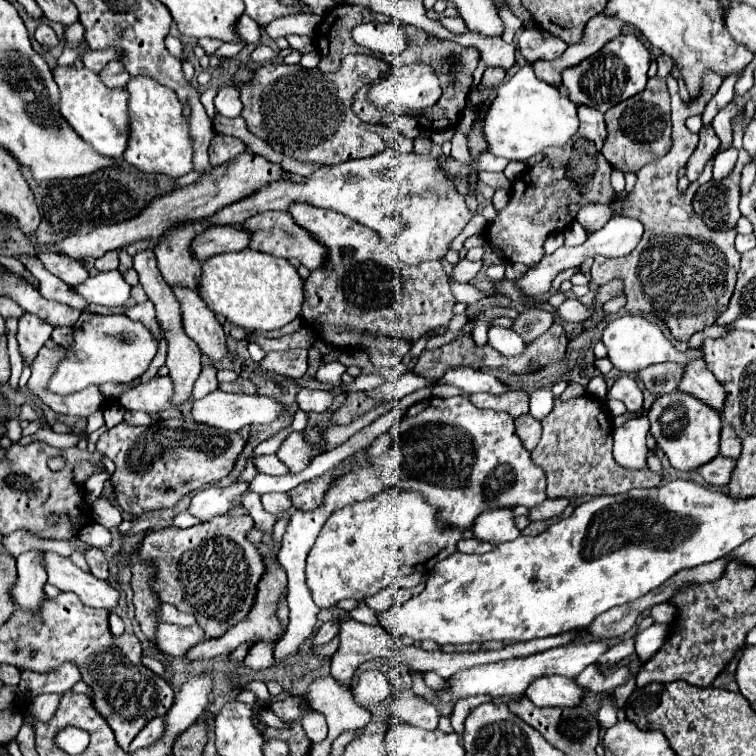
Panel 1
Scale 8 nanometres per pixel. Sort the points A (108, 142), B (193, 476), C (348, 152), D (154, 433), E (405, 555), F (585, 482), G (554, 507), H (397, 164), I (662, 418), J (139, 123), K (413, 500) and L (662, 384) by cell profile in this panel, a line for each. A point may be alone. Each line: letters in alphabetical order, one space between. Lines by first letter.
A
B D
C
E K
F
G
H
I
J
L

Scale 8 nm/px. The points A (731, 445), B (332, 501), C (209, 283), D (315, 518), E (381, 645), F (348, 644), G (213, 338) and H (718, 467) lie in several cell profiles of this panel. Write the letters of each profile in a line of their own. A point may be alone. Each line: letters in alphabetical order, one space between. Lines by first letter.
A
B D
C
E F
G
H

